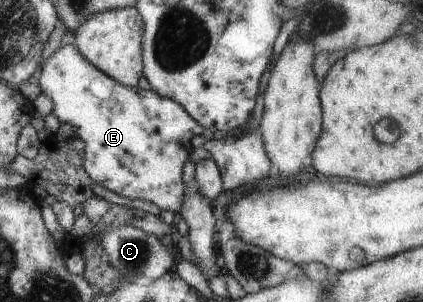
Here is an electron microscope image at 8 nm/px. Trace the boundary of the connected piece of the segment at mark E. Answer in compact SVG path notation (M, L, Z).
M66 40L48 57L40 68L39 82L37 82L37 84L40 88L40 92L52 102L51 112L58 118L59 124L66 124L69 126L69 128L73 130L72 136L75 136L82 141L82 150L84 152L82 168L93 182L97 182L97 184L100 184L103 188L107 188L107 190L111 190L111 192L115 192L115 194L119 194L119 196L141 198L141 200L153 202L160 210L172 210L174 214L178 212L182 205L184 195L184 184L181 176L182 166L188 159L191 150L193 150L189 140L191 140L191 137L194 134L201 132L203 129L201 125L198 125L197 122L183 110L181 105L178 105L174 100L159 96L151 90L140 89L136 86L129 88L119 84L116 80L110 79L109 76L103 74L100 70L97 70L97 68L95 68L85 57L82 57L81 53L71 41Z

